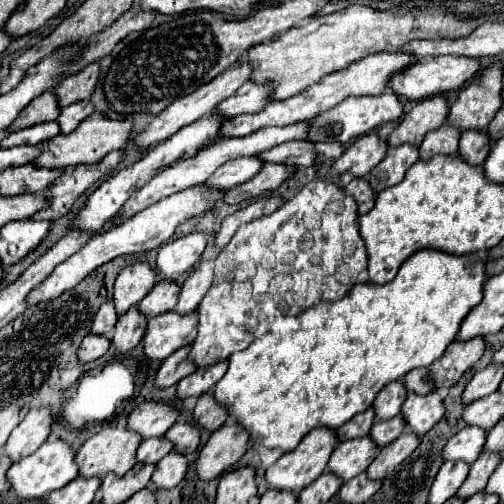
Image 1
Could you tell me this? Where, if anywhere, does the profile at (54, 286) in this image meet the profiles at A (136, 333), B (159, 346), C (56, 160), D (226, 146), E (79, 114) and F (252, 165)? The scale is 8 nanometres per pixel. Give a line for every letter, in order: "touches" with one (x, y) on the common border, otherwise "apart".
A: apart
B: apart
C: apart
D: touches (155, 202)
E: apart
F: touches (211, 188)

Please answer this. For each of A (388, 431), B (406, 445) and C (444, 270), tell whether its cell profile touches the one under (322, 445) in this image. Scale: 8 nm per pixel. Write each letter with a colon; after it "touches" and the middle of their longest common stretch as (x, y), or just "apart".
A: apart
B: apart
C: touches (308, 433)

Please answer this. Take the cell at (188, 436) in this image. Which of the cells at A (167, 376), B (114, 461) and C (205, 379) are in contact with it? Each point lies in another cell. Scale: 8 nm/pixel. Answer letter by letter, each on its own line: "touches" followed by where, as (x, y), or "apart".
A: apart
B: apart
C: apart

